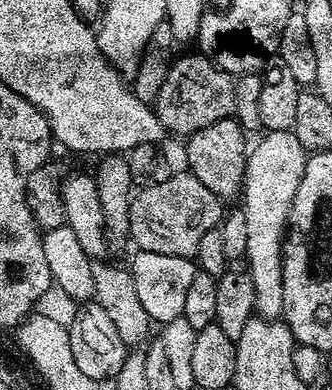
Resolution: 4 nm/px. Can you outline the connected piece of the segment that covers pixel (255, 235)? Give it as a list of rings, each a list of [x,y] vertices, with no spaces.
[[[274,130],[265,132],[264,137],[249,150],[246,158],[245,181],[242,190],[242,210],[247,222],[247,248],[245,264],[256,290],[255,312],[262,319],[279,320],[283,311],[283,257],[282,243],[286,236],[292,201],[304,175],[308,153],[300,145],[293,130]]]

